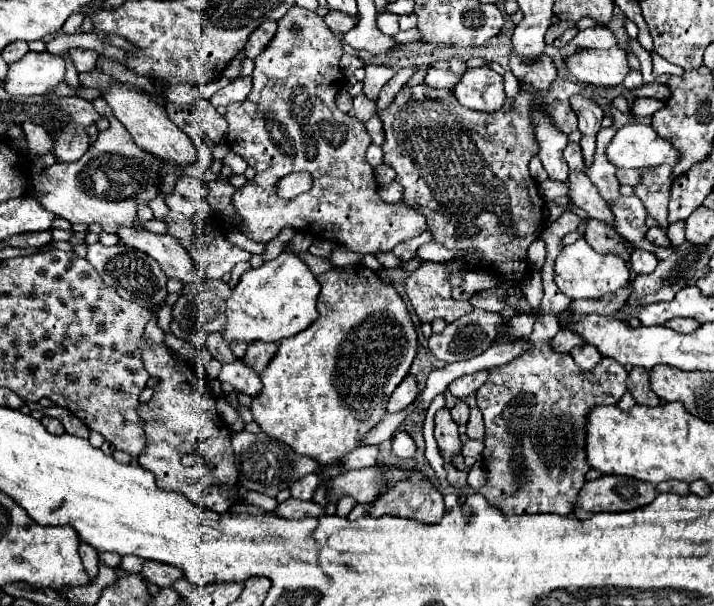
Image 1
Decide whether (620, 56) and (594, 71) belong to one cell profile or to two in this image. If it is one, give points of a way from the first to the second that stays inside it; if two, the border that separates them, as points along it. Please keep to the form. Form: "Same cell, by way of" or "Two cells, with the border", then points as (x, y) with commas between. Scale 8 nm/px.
Same cell, by way of (604, 61)

